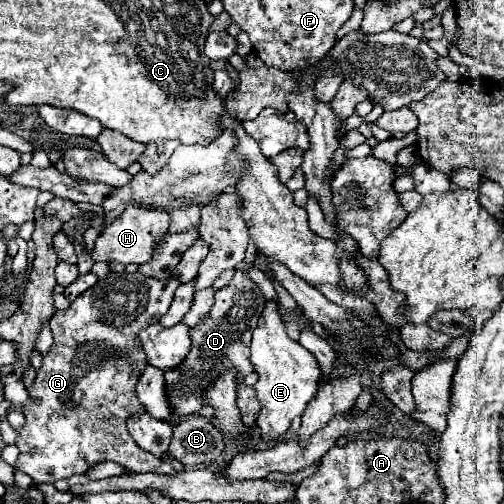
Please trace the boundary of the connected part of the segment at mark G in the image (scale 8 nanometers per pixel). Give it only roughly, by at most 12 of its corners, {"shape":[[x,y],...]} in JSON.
{"shape":[[111,272],[49,322],[17,428],[37,484],[103,460],[157,472],[137,334],[181,278]]}

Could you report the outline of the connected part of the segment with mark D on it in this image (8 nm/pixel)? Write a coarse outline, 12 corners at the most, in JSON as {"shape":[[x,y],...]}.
{"shape":[[241,270],[191,328],[191,350],[165,370],[173,422],[201,412],[227,370],[253,372],[259,286]]}

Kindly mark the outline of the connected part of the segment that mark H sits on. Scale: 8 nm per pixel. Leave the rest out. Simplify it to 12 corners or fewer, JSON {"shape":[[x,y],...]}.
{"shape":[[127,204],[93,262],[143,264],[169,228],[161,208]]}

